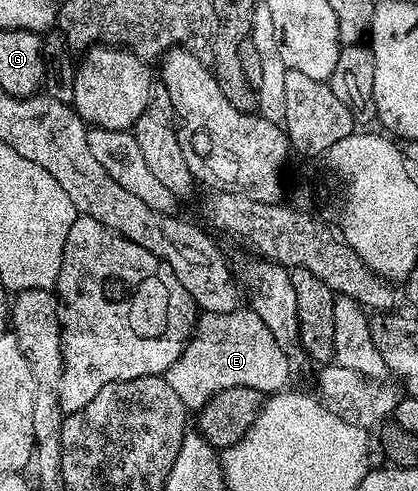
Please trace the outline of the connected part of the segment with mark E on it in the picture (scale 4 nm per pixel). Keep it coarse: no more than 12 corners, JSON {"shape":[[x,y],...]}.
{"shape":[[249,308],[203,313],[168,388],[281,391],[291,359]]}

